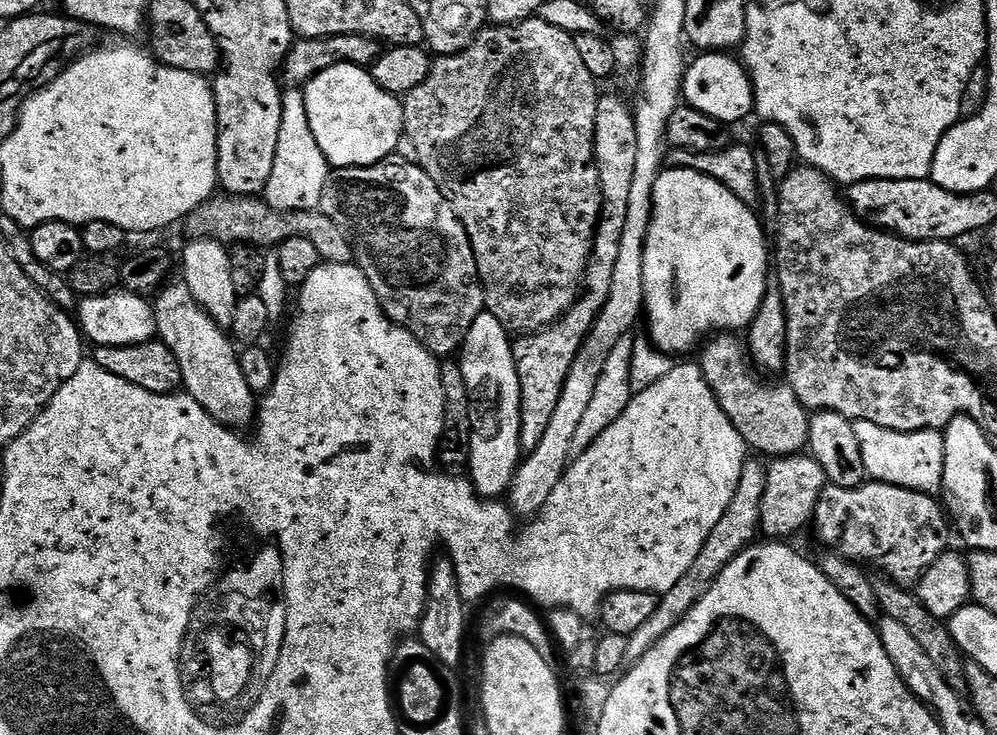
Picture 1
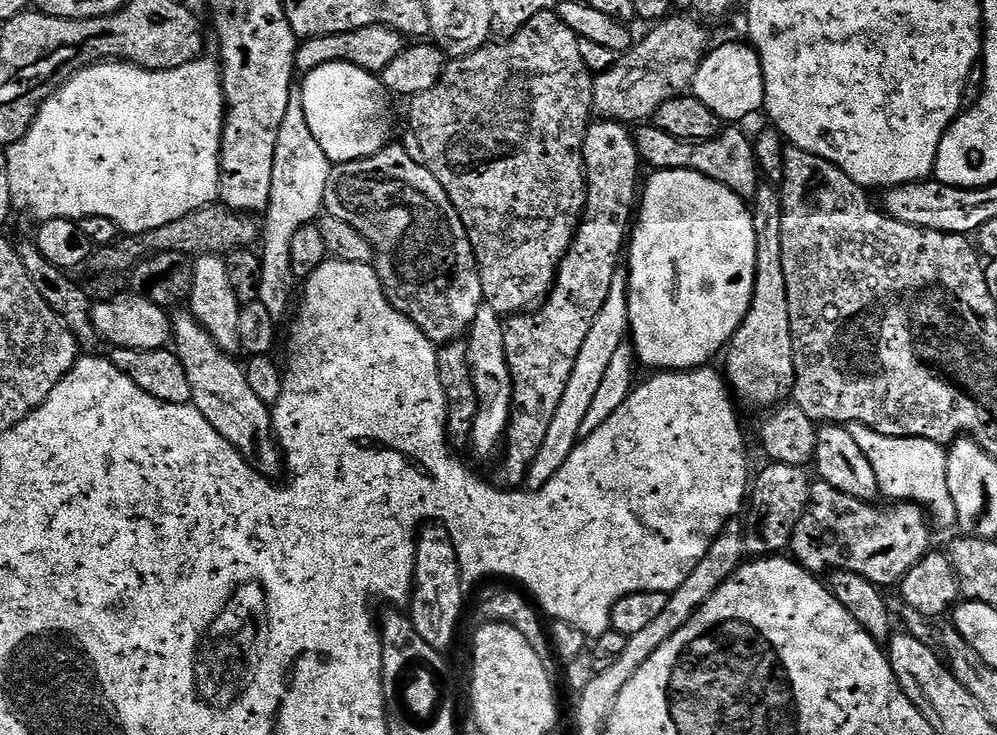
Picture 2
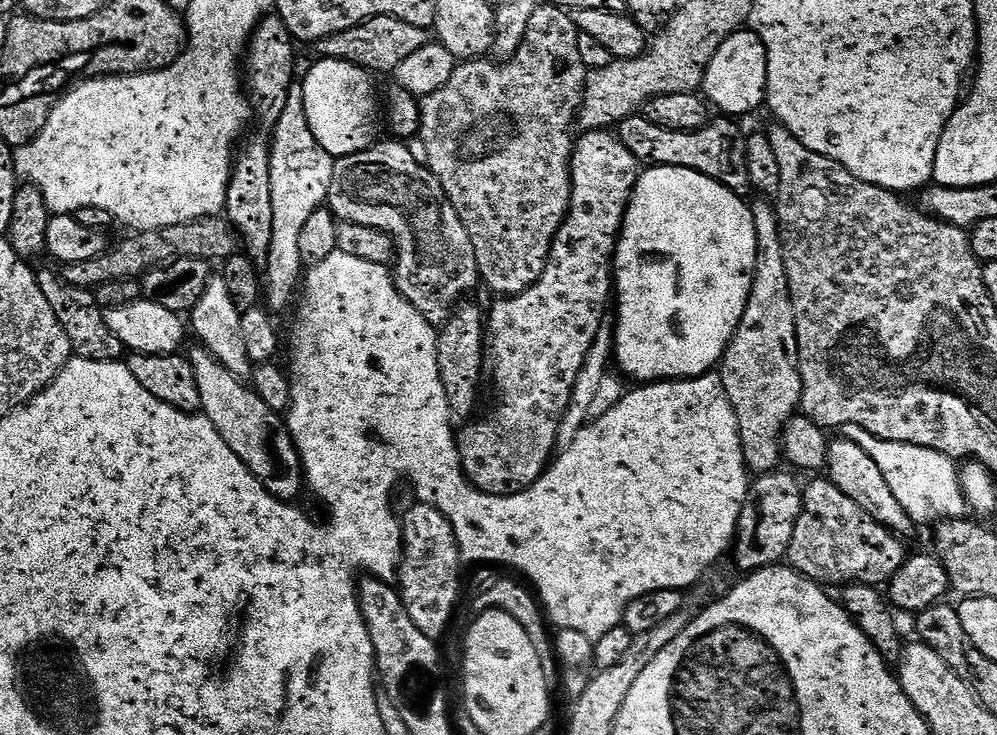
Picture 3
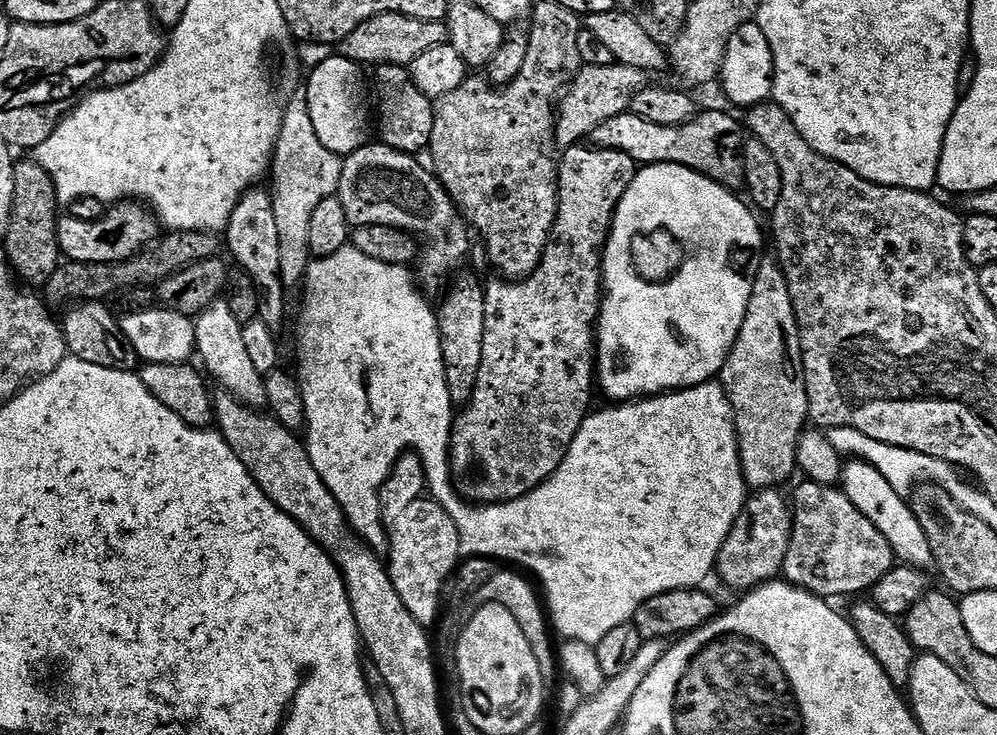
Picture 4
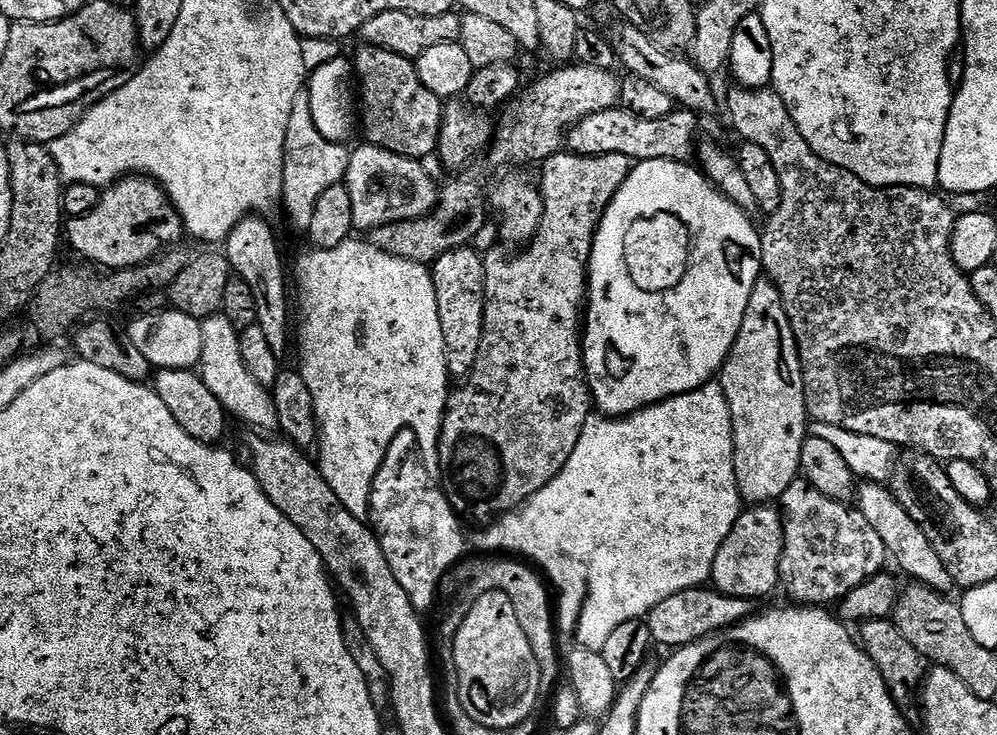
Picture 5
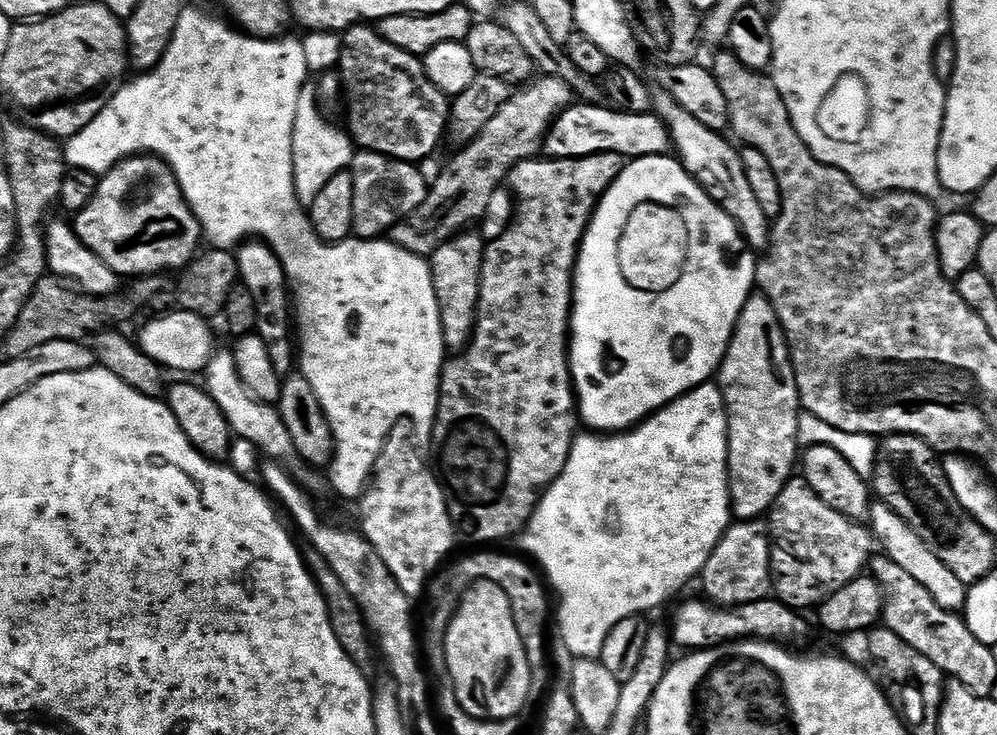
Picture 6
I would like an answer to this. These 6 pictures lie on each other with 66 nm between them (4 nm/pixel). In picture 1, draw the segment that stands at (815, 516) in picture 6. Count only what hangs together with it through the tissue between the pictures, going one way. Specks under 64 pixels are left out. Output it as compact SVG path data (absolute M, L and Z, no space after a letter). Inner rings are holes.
M865 482L857 488L828 484L818 498L811 527L816 528L817 538L828 547L825 549L835 550L847 560L867 566L869 569L877 568L880 571L877 573L901 586L915 586L922 578L922 574L926 574L929 566L949 547L950 520L941 501L935 495L915 492L912 488L899 488L893 484Z

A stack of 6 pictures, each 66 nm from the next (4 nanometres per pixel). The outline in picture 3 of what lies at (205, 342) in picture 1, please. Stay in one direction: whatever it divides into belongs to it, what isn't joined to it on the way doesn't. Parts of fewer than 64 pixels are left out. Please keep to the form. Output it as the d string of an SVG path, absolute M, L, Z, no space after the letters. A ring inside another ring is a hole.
M193 346L186 352L198 384L200 412L218 430L222 442L234 450L241 465L262 482L271 496L285 502L295 501L300 491L305 491L304 469L300 463L292 435L288 433L281 413L270 410L262 398L241 377L230 374L205 348Z

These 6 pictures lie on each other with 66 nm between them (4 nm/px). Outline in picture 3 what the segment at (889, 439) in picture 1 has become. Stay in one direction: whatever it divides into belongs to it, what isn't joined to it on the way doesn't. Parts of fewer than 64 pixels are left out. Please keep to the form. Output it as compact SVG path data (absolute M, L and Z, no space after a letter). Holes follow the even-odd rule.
M853 424L842 430L842 436L843 439L854 442L854 446L862 446L862 450L866 450L866 454L870 454L874 462L878 462L878 470L882 470L886 486L890 486L894 498L902 502L902 506L917 525L931 525L941 520L962 520L969 515L970 509L960 488L960 468L957 461L949 456L922 446L883 440L862 430L862 426Z

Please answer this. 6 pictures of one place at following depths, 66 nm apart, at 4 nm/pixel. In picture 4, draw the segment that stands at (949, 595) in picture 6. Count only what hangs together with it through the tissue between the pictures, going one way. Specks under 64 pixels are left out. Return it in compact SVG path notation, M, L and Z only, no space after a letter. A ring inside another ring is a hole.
M852 458L843 465L839 487L846 494L846 498L850 498L850 502L854 502L854 506L858 506L858 510L862 510L862 514L866 514L870 522L874 522L876 529L882 533L882 538L890 542L893 557L901 565L921 570L931 569L935 565L934 550L930 550L930 538L926 538L922 522L918 522L911 503L900 496L894 486L890 486L890 482L886 482L882 473L874 470L864 460Z

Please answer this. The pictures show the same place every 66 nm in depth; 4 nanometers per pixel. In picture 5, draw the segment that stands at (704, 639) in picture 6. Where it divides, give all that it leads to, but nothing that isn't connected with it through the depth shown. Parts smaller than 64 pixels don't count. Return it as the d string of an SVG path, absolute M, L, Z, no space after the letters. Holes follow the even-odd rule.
M701 586L670 594L666 602L658 602L658 606L648 612L646 623L653 645L661 644L662 647L668 648L667 650L675 650L741 624L753 615L752 608L754 604L751 600L727 596L711 586Z

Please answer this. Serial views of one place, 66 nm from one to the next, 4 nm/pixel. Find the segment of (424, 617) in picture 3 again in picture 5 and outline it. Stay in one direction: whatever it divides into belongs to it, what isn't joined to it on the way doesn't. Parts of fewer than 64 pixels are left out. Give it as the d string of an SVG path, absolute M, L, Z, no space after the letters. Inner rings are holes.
M415 440L412 444L390 442L390 450L386 450L386 458L372 483L368 511L371 527L380 539L382 554L386 554L390 570L394 570L394 578L398 578L398 586L406 590L406 598L410 598L417 612L427 614L436 600L440 579L459 562L460 555L464 552L464 532L460 529L461 517L456 515L447 495L443 491L440 493L432 485L427 466L416 464L420 459L422 453L419 440Z

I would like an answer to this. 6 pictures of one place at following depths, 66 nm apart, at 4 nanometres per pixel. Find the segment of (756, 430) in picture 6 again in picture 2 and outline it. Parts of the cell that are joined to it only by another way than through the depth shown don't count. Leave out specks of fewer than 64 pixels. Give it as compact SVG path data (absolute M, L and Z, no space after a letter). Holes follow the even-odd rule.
M767 182L757 183L754 198L750 201L750 211L754 222L754 246L756 247L756 273L754 274L754 294L750 310L738 326L738 330L728 343L723 357L726 383L741 405L772 410L783 405L791 397L794 378L794 342L790 334L790 298L786 294L786 274L782 271L782 202L777 185Z

